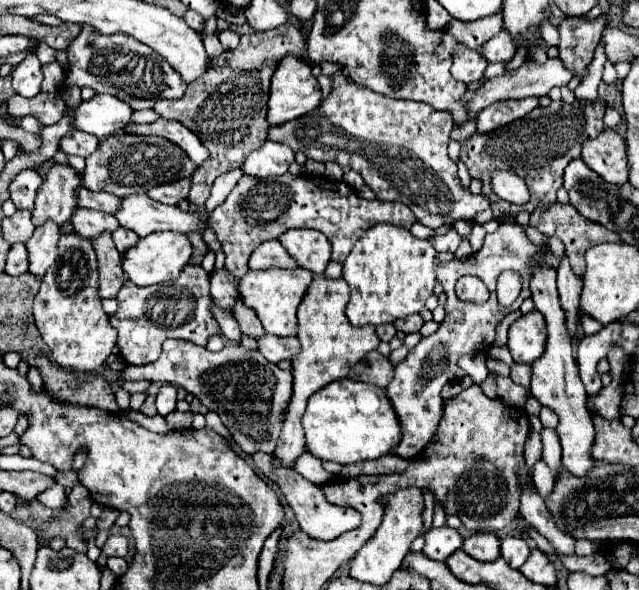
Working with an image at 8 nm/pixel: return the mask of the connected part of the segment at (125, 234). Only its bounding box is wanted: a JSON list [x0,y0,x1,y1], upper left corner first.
[112,227,138,253]

